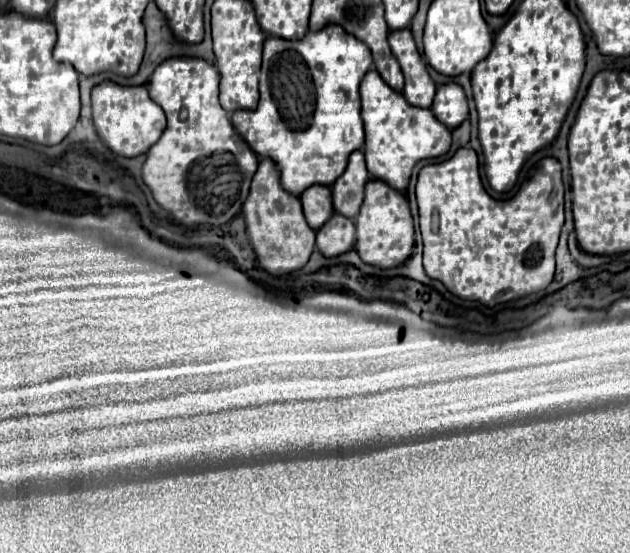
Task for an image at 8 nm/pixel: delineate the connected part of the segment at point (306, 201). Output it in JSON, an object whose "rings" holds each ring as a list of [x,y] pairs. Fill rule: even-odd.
{"rings":[[[311,186],[301,194],[303,212],[307,218],[307,224],[313,230],[319,230],[333,214],[333,202],[331,202],[331,188],[329,186]]]}

